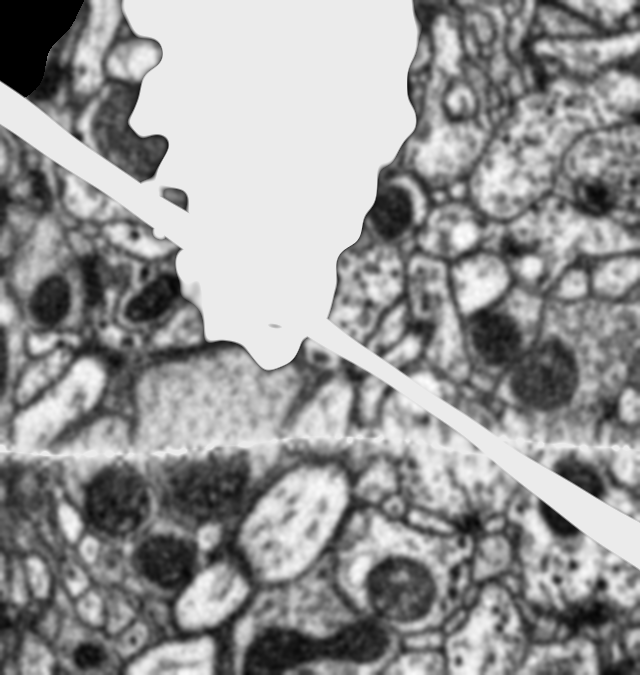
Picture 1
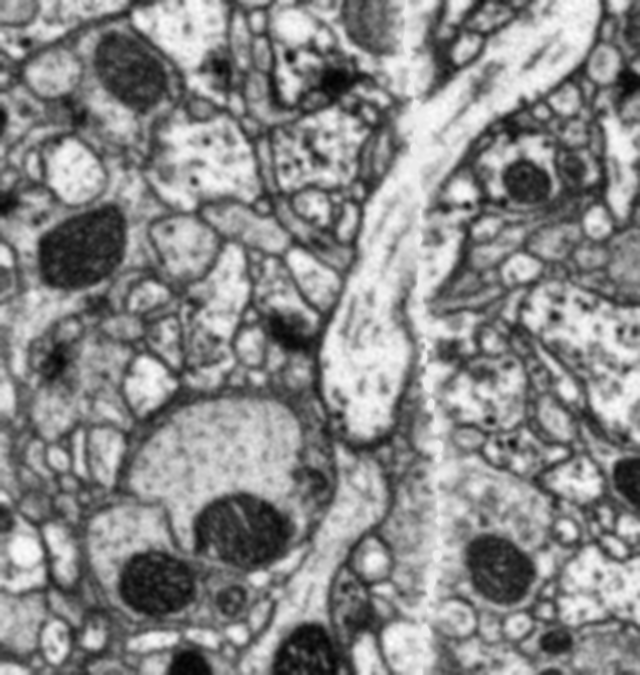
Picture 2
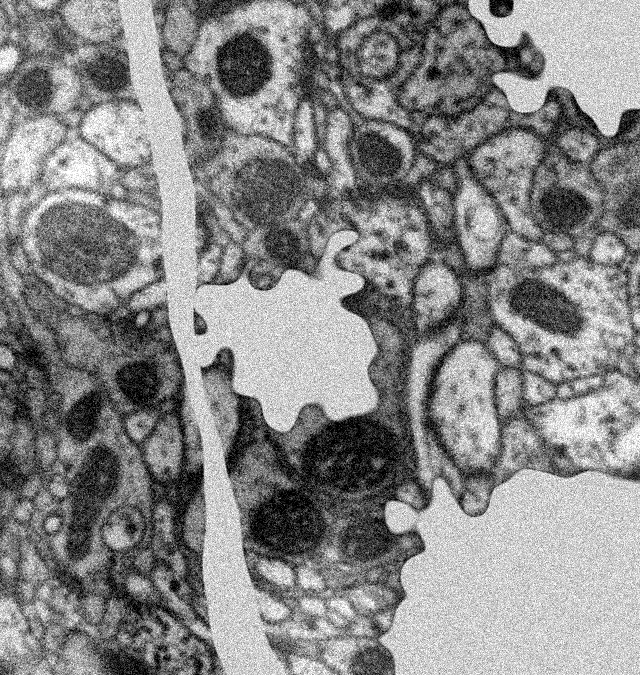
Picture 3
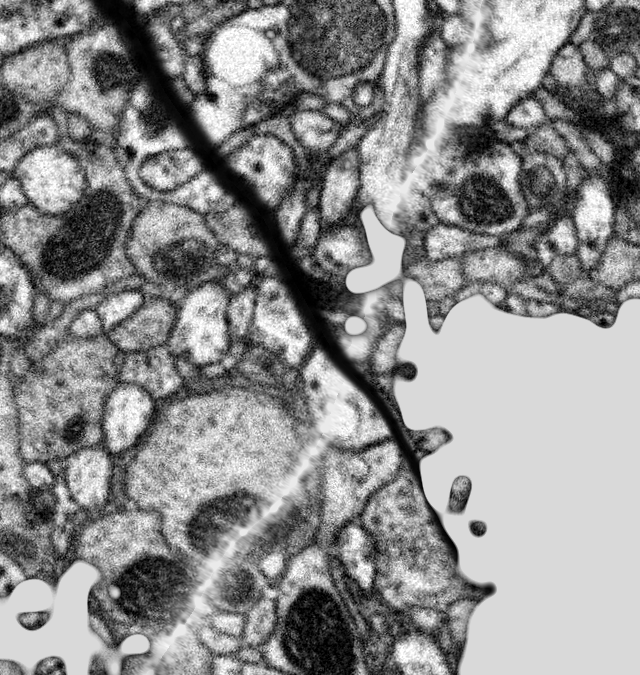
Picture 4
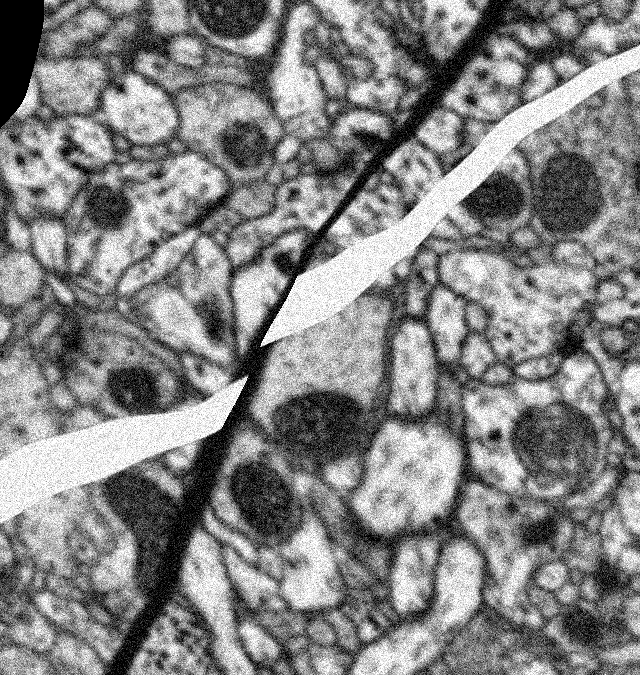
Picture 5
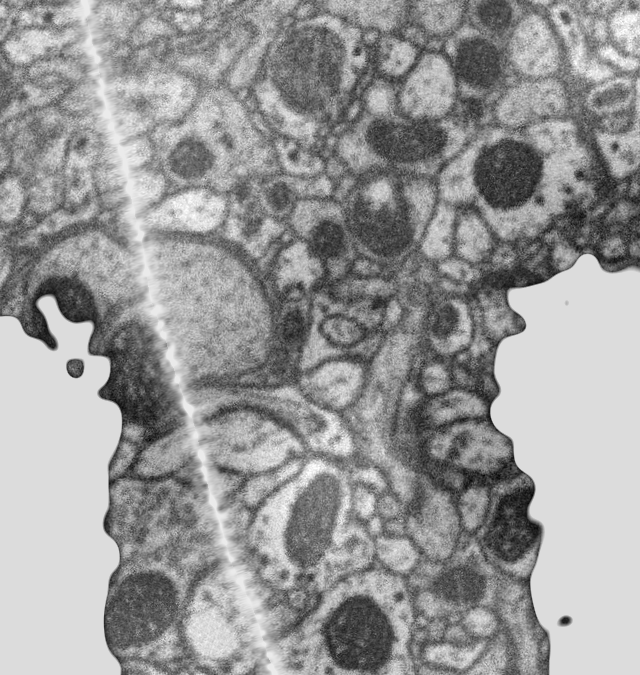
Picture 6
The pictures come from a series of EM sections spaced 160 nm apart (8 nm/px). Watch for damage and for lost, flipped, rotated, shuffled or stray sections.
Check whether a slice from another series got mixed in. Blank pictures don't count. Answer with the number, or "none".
none

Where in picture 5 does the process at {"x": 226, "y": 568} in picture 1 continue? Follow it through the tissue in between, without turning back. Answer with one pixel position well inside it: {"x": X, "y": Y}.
{"x": 412, "y": 573}

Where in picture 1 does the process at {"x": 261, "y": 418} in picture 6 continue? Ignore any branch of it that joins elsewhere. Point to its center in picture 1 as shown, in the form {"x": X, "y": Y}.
{"x": 290, "y": 526}

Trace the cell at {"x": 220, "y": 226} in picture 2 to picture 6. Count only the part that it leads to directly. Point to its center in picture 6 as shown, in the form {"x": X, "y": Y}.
{"x": 372, "y": 416}

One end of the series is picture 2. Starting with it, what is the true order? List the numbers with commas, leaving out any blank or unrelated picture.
2, 4, 6, 3, 1, 5

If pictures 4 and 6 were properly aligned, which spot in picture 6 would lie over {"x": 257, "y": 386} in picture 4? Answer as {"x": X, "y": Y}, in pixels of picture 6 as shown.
{"x": 273, "y": 334}

